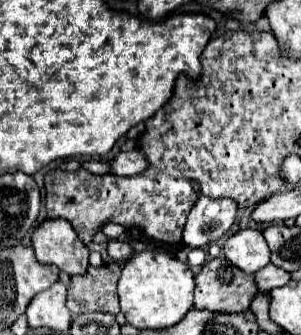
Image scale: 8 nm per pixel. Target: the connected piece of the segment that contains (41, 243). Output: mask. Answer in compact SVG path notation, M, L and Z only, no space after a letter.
M46 220L44 224L40 224L32 234L32 248L36 252L38 262L54 264L70 276L86 274L86 270L88 270L88 248L78 240L70 222L66 222L66 220Z

